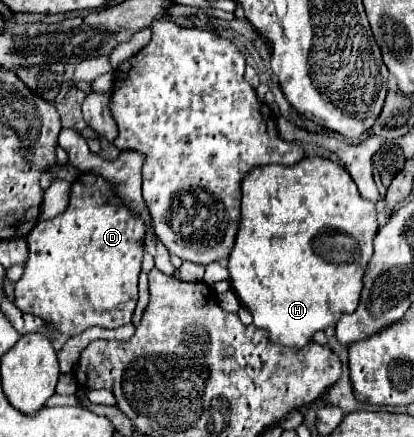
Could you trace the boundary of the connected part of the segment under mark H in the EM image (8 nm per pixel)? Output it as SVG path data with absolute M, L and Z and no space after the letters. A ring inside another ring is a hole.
M304 158L290 168L278 164L254 168L242 180L242 220L228 258L230 286L240 304L252 314L254 324L268 332L270 342L302 348L316 332L336 326L344 314L356 310L376 230L374 202L360 198L354 180L338 162Z

